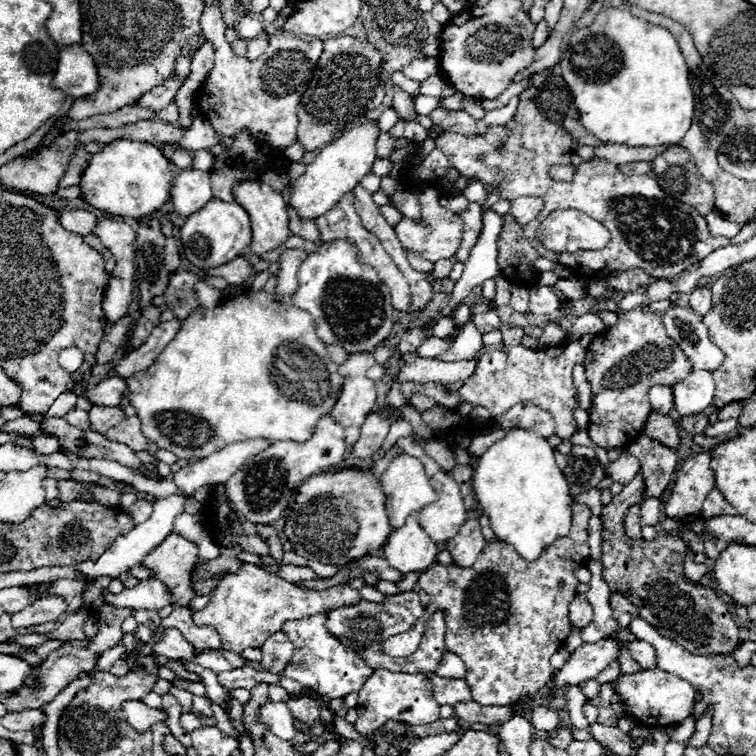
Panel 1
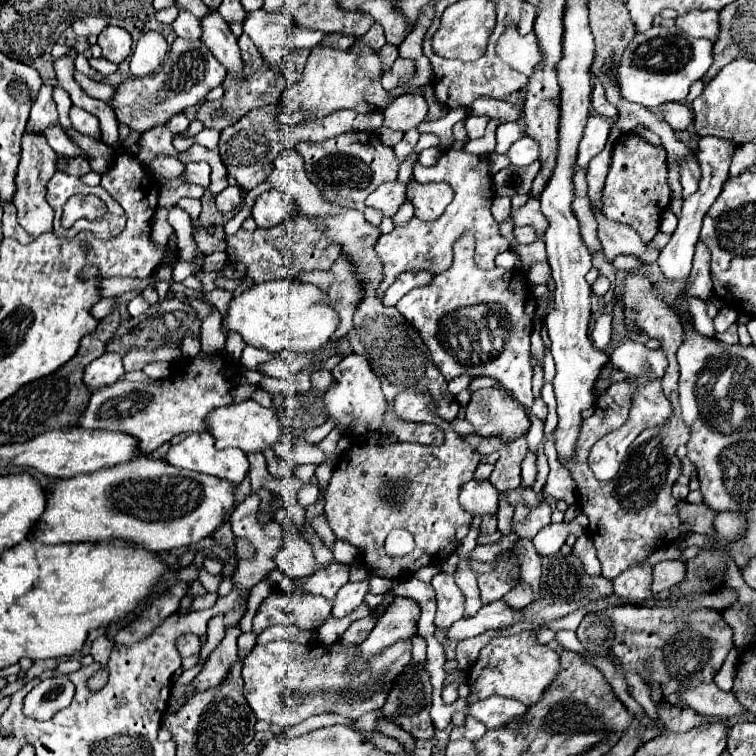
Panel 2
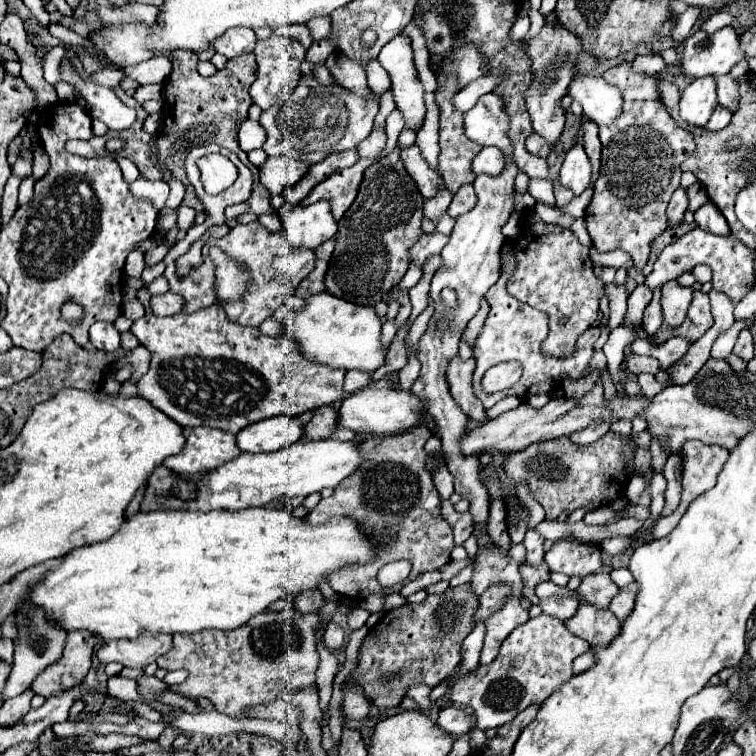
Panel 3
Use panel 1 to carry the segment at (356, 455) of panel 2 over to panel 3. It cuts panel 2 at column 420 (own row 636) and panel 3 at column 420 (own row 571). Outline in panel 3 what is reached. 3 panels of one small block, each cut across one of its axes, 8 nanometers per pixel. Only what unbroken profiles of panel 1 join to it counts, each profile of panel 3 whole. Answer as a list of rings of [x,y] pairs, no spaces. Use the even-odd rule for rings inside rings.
[[[420,424],[404,434],[392,436],[374,436],[360,444],[362,454],[376,454],[370,456],[356,474],[348,476],[334,488],[330,498],[322,498],[314,510],[308,512],[308,520],[314,524],[326,522],[332,516],[350,516],[362,524],[366,534],[376,538],[394,536],[392,544],[378,548],[378,558],[366,566],[346,566],[334,572],[328,578],[328,584],[340,596],[348,596],[354,600],[362,600],[368,594],[376,592],[376,574],[378,570],[394,560],[408,560],[412,570],[404,584],[416,580],[424,572],[432,572],[442,568],[450,560],[450,552],[454,548],[452,542],[452,528],[440,514],[440,496],[432,484],[432,474],[426,472],[424,460],[424,442],[428,440],[430,430],[426,424]]]

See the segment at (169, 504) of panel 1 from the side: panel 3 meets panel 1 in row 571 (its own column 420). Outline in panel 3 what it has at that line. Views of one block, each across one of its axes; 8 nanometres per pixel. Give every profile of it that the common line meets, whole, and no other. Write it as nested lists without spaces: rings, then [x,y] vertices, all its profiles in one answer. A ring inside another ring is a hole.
[[[398,34],[396,38],[392,38],[380,50],[378,62],[390,74],[392,94],[404,118],[404,126],[410,130],[422,128],[422,120],[426,116],[424,86],[414,68],[410,38],[404,34]]]

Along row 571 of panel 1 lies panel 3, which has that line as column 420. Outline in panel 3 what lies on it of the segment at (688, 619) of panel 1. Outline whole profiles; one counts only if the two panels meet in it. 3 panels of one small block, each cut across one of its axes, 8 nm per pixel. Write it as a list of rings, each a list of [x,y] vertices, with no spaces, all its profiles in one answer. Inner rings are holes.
[[[470,584],[448,588],[444,594],[428,596],[420,604],[404,604],[386,612],[384,618],[368,632],[360,648],[360,660],[352,672],[352,682],[360,686],[370,702],[380,708],[394,708],[406,696],[408,686],[438,686],[452,676],[460,664],[462,640],[474,628],[474,614],[480,602]]]

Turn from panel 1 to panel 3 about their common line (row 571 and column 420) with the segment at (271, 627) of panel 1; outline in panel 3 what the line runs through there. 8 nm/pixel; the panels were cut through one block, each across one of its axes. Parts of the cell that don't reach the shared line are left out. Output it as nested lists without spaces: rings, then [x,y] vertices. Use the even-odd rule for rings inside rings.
[[[436,232],[436,234],[424,234],[412,248],[410,248],[410,258],[416,264],[424,264],[426,258],[430,258],[432,254],[440,254],[444,244],[448,242],[448,236]]]

